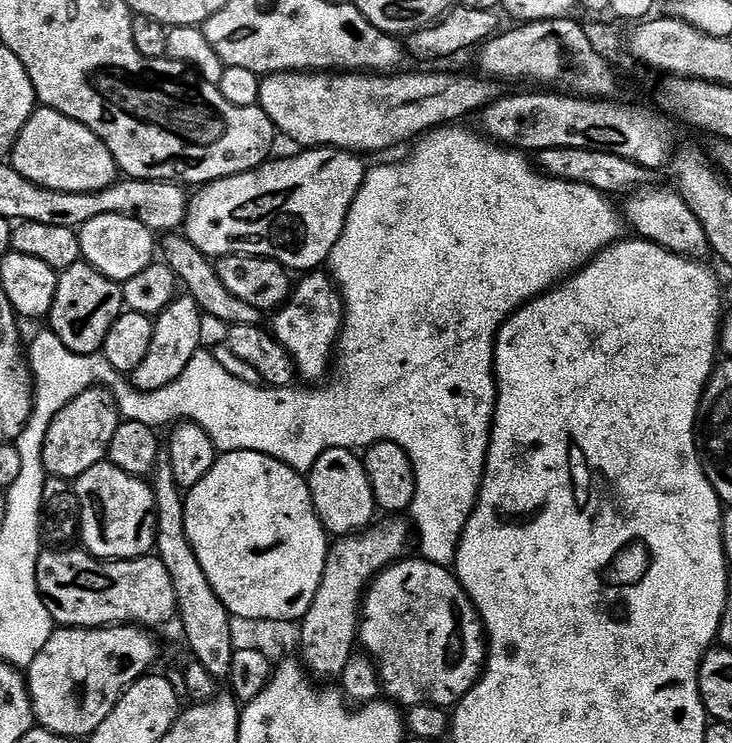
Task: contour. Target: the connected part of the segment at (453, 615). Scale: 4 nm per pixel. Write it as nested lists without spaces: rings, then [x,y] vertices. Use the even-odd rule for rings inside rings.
[[[423,558],[408,559],[389,564],[369,583],[362,597],[358,640],[359,643],[364,643],[363,651],[374,661],[378,683],[389,701],[397,705],[404,704],[403,706],[452,706],[463,698],[480,678],[486,659],[486,633],[459,580],[445,565],[431,564]]]

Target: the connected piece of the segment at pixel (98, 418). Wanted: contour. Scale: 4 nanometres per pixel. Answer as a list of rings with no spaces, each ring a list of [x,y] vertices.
[[[97,386],[78,394],[68,401],[55,418],[45,436],[44,468],[49,477],[60,477],[64,481],[75,481],[90,466],[101,463],[108,451],[108,444],[121,423],[112,393]]]

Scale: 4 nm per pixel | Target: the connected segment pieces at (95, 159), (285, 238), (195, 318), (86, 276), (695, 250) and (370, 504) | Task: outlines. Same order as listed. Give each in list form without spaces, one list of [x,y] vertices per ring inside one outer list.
[[[43,106],[37,107],[18,134],[16,143],[12,145],[10,163],[14,170],[18,170],[18,174],[22,174],[22,178],[43,188],[63,192],[97,192],[118,179],[118,169],[110,150],[106,150],[104,143],[90,129],[66,118],[61,112],[55,112],[53,108]]]
[[[310,148],[299,154],[301,156],[292,156],[289,160],[273,159],[251,172],[224,176],[221,180],[211,180],[197,187],[188,201],[188,212],[182,225],[183,235],[209,258],[261,256],[277,260],[293,273],[300,272],[296,274],[307,274],[327,265],[344,229],[344,219],[364,181],[366,164],[360,161],[363,159],[359,155],[343,152],[340,148]]]
[[[189,294],[177,295],[176,299],[171,300],[161,310],[152,325],[152,337],[145,357],[130,374],[132,387],[137,388],[139,392],[153,392],[162,390],[180,377],[182,370],[186,370],[190,358],[194,358],[194,354],[201,351],[200,318],[202,319],[202,311],[194,297]]]
[[[81,262],[63,269],[56,282],[52,309],[46,317],[50,330],[74,354],[97,355],[103,349],[110,326],[122,311],[122,288],[98,269]]]
[[[645,186],[635,189],[627,197],[628,200],[622,207],[622,216],[633,228],[635,235],[642,240],[649,240],[666,250],[670,250],[679,256],[691,256],[693,258],[704,258],[709,255],[710,249],[706,230],[702,230],[702,222],[694,218],[694,210],[686,206],[686,202],[680,197],[680,193],[668,188],[656,188],[657,186]]]
[[[328,448],[306,473],[316,516],[329,533],[337,537],[361,531],[373,523],[378,509],[364,469],[364,461],[351,448]]]

